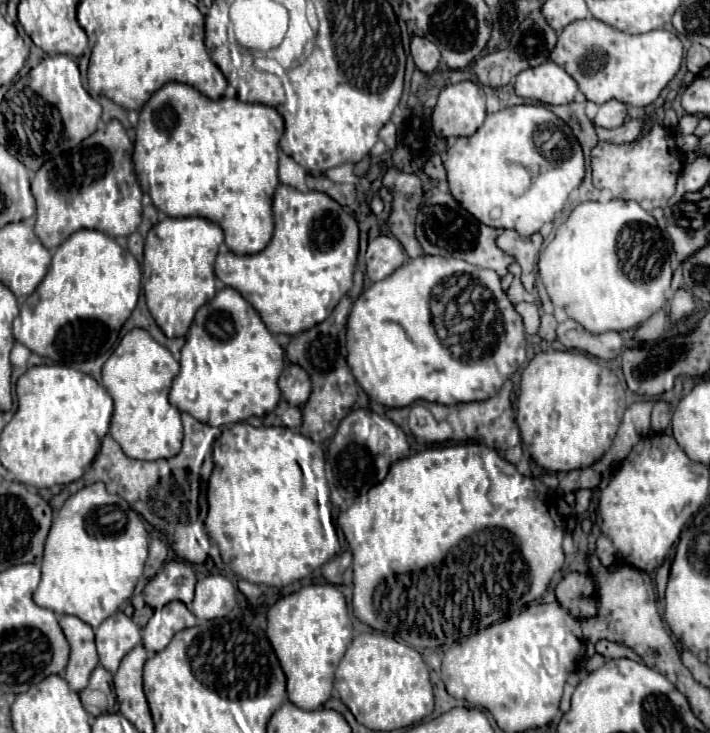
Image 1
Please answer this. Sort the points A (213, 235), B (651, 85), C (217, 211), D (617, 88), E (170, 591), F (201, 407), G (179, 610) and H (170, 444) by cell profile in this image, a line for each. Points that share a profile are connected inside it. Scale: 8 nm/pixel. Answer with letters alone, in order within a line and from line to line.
A
B D
C
E
F
G
H

